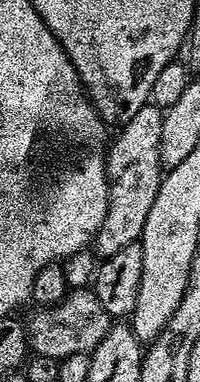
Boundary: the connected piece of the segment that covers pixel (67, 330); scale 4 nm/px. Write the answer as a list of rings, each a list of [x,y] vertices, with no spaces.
[[[71,289],[66,297],[50,309],[36,310],[31,320],[26,320],[27,341],[35,355],[50,359],[64,359],[73,353],[88,354],[105,337],[113,326],[113,316],[101,309],[94,290]]]

